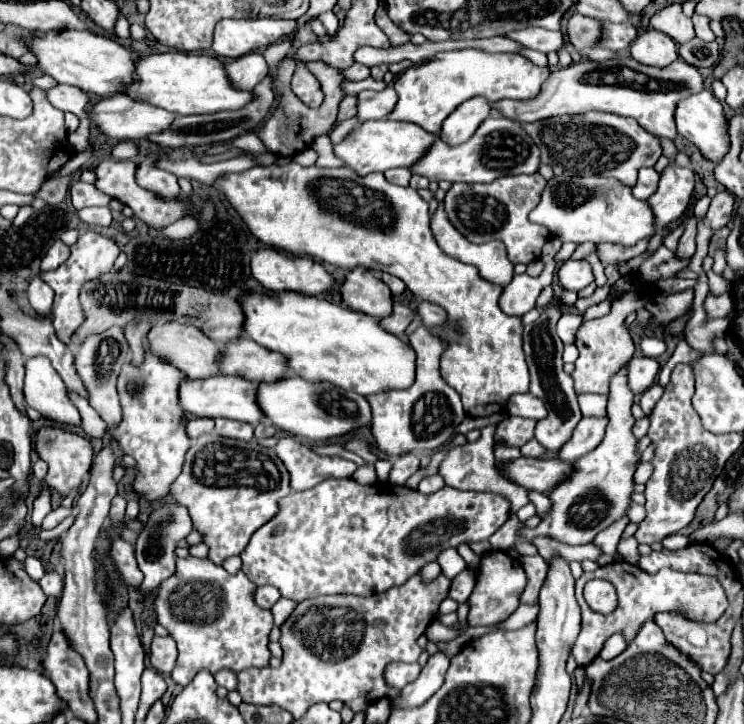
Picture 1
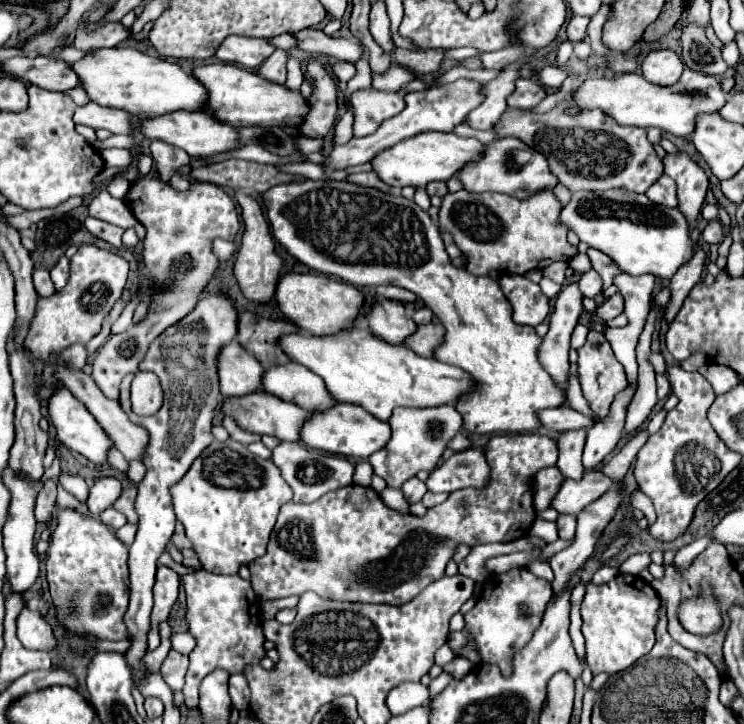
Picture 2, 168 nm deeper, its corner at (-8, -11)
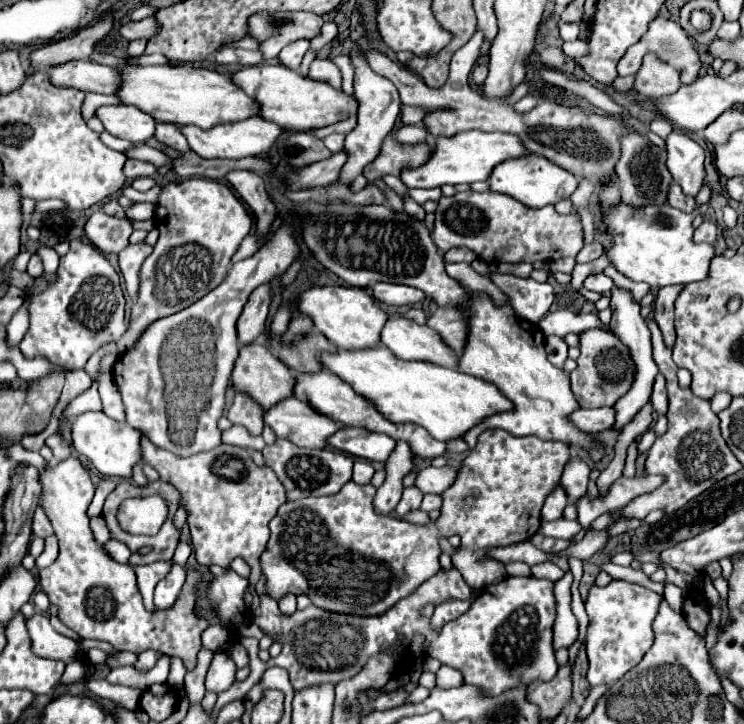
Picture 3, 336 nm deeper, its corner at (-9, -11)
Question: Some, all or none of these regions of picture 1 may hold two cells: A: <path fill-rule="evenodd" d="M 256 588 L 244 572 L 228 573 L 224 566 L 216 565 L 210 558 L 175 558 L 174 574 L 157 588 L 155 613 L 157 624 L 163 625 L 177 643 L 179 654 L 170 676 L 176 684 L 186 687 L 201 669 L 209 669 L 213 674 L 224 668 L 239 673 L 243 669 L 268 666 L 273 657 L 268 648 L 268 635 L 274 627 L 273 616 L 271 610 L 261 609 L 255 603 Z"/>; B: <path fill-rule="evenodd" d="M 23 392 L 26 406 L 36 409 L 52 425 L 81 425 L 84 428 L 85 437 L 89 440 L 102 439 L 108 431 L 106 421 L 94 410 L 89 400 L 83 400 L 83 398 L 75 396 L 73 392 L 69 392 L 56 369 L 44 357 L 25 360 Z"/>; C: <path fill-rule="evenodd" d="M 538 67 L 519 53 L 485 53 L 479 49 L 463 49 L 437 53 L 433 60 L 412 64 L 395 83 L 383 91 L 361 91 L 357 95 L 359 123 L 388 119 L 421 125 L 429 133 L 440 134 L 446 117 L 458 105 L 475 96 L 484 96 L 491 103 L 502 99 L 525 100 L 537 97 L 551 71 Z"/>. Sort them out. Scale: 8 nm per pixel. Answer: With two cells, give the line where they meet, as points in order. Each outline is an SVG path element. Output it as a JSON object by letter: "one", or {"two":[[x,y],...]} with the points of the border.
{"A":"one","B":{"two":[[68,391],[69,398],[79,412],[81,424]]},"C":{"two":[[392,83],[397,95],[397,101],[387,117]]}}

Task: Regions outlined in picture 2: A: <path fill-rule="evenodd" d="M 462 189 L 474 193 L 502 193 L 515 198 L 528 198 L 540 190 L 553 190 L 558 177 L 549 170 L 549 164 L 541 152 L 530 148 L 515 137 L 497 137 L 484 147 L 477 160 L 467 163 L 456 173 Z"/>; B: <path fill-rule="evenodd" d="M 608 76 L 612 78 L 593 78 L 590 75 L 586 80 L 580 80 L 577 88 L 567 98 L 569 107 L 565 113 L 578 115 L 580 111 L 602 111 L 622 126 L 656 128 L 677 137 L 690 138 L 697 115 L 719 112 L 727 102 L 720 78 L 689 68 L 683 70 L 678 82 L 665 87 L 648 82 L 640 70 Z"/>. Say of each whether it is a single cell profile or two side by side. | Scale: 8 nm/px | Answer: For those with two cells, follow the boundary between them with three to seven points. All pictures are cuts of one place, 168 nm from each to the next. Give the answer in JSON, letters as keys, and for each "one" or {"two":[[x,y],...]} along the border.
{"A":"one","B":"one"}

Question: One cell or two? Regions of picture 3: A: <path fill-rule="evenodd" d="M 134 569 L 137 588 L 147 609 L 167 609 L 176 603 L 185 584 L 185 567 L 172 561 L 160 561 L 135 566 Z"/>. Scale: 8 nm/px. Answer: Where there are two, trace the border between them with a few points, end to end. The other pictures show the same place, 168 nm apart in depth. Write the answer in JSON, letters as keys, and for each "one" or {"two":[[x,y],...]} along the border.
{"A":{"two":[[173,563],[153,588],[153,604],[156,608]]}}

